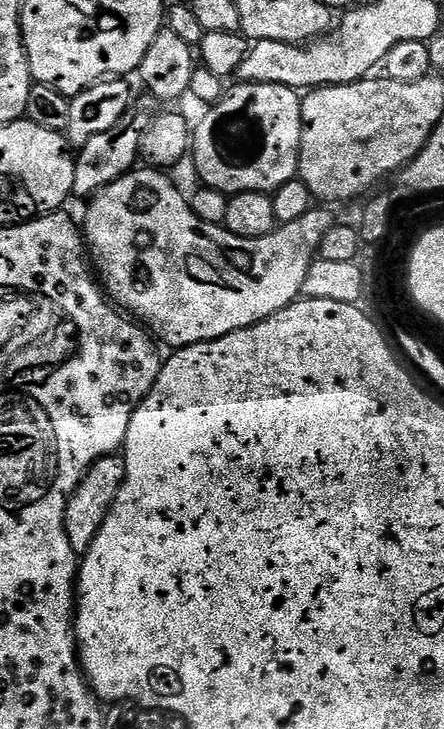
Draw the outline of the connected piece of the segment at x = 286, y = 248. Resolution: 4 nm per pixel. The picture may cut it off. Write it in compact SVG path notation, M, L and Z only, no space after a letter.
M139 170L127 172L124 176L119 176L114 182L110 182L105 188L100 189L95 196L91 197L89 204L92 205L88 208L88 217L85 218L84 224L82 220L82 231L87 243L91 245L91 247L92 244L96 247L94 260L98 265L98 276L102 281L103 291L107 293L125 313L131 314L141 325L151 329L157 341L163 342L163 340L165 340L170 346L169 349L175 350L177 348L185 348L191 344L201 344L207 340L217 340L226 334L237 332L243 328L249 328L258 322L262 322L266 318L270 318L275 312L285 308L287 304L292 303L293 300L297 299L297 297L303 293L306 274L310 270L312 261L317 259L320 243L324 241L324 237L327 236L334 223L334 217L324 209L327 207L313 206L309 212L302 214L302 218L298 218L298 222L279 225L276 231L270 233L270 235L263 236L257 240L251 240L245 236L236 236L219 224L207 224L206 222L202 222L194 214L191 203L186 199L186 196L183 196L183 194L164 177L167 175L165 175L163 171L144 171L148 172L139 172Z

